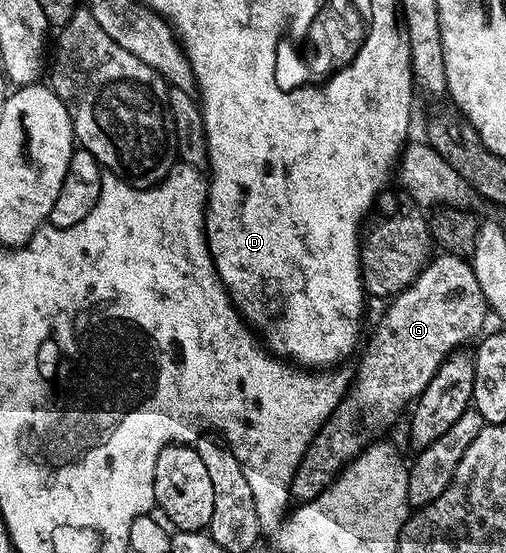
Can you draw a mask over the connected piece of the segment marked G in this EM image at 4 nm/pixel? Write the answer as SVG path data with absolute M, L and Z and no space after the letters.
M433 255L412 285L406 291L391 297L389 304L392 305L385 310L384 317L381 318L380 325L360 360L360 369L356 372L357 380L345 391L331 418L316 431L316 437L309 442L306 454L300 459L290 489L295 499L297 496L297 501L314 500L319 492L333 483L344 471L348 461L373 443L379 437L376 435L383 428L390 427L403 414L404 407L406 412L409 405L420 397L422 390L430 386L430 380L434 378L445 358L451 352L463 349L467 340L475 341L481 335L480 327L483 326L484 319L489 319L490 309L482 294L482 286L478 286L478 278L474 278L471 263L463 256L441 255Z

